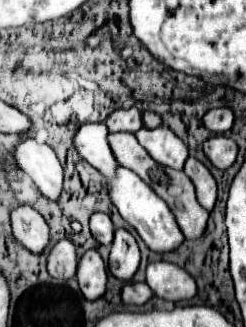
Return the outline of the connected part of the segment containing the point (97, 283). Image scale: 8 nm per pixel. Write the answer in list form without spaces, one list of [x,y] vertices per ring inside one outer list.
[[[86,250],[76,270],[78,286],[88,300],[96,300],[106,290],[106,266],[96,250]]]

